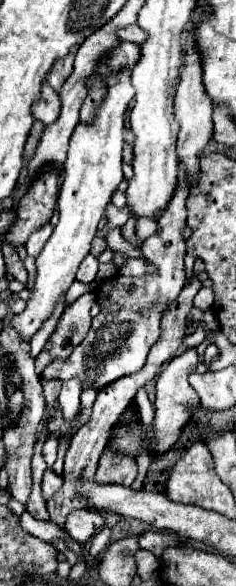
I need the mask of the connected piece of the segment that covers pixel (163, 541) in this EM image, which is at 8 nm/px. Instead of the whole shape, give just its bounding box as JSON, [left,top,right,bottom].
[138,531,180,557]

